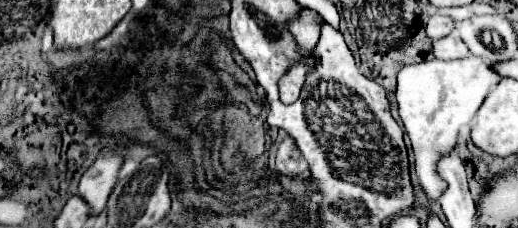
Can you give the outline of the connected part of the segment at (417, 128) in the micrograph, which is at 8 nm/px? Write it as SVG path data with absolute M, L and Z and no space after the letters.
M473 55L455 61L439 61L439 59L421 61L415 65L405 65L397 73L395 97L399 105L399 117L405 125L405 131L415 151L419 185L425 189L431 201L439 199L439 195L445 189L445 183L435 173L439 157L455 147L459 129L475 117L489 89L497 81L499 75L491 67L487 67L487 63L481 57Z

